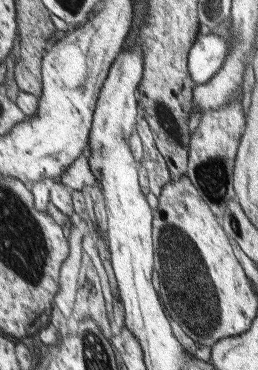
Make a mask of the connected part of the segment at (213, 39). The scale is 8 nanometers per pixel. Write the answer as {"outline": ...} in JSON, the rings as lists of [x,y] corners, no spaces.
{"outline":[[[200,34],[188,52],[191,80],[206,83],[220,69],[228,48],[226,35]]]}

